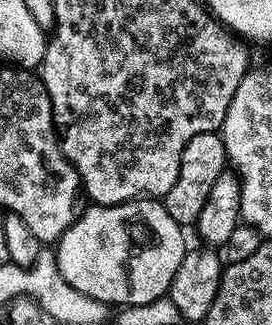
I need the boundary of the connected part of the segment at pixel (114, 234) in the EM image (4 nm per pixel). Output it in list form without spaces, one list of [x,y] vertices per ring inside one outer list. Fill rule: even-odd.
[[[136,199],[120,205],[91,203],[88,206],[54,246],[57,267],[65,283],[69,283],[69,287],[77,287],[81,295],[89,295],[89,299],[97,299],[108,307],[151,303],[158,297],[168,296],[173,275],[177,275],[177,267],[181,267],[189,242],[183,238],[184,226],[176,223],[173,215],[165,211],[162,200]]]

